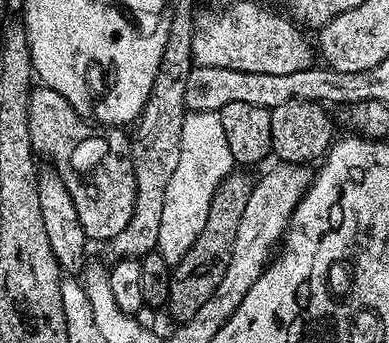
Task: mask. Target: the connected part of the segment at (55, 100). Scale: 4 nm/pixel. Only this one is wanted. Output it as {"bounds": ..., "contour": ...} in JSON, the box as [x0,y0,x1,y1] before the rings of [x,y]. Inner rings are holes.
{"bounds":[28,85,136,241],"contour":[[[43,85],[33,86],[28,106],[30,117],[30,141],[32,150],[37,156],[44,155],[50,166],[57,171],[65,182],[70,197],[77,207],[78,219],[84,226],[84,232],[89,240],[101,239],[107,241],[118,237],[126,225],[130,225],[130,217],[134,213],[136,204],[136,182],[134,181],[134,161],[132,160],[132,140],[124,127],[109,127],[97,125],[83,119],[62,97],[62,93],[54,93],[54,89]]]}

